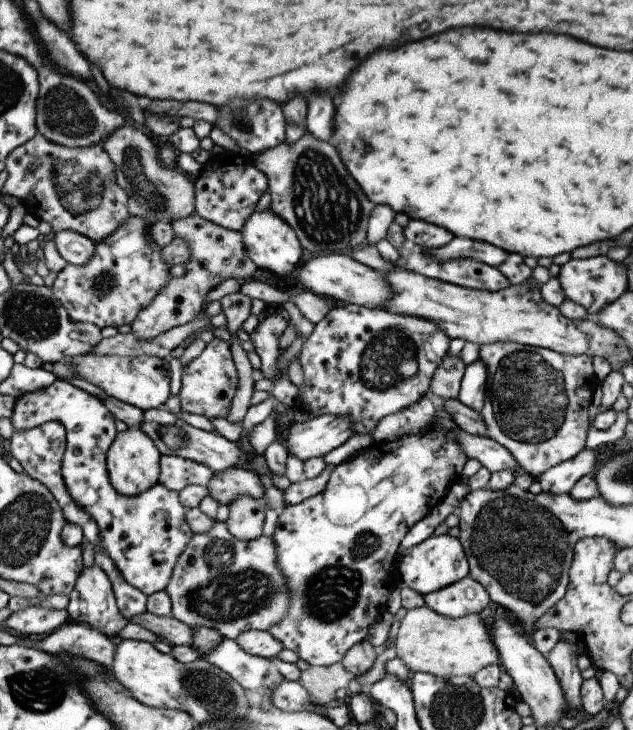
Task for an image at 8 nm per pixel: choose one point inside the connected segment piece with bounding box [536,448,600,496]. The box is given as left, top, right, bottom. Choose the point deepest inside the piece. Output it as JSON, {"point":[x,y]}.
{"point":[560,479]}

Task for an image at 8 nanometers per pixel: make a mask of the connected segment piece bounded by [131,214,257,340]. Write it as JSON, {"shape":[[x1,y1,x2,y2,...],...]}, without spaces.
{"shape":[[196,214,176,220,171,225,174,238,180,236,190,246,190,258,183,264,185,274,180,278,172,278,131,323,131,332,143,340,151,340,172,328,195,320,203,310,203,301,215,286,231,278,241,283,251,281,257,271,256,264,247,256,242,234,238,231,226,230]]}

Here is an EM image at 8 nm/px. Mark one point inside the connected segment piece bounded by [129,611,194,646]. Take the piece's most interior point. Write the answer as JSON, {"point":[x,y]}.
{"point":[176,633]}

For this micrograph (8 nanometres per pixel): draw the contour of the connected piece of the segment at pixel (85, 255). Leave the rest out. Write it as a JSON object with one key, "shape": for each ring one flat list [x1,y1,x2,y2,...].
{"shape":[[72,230,56,232,56,248,67,263,82,266,96,252,96,242]]}

